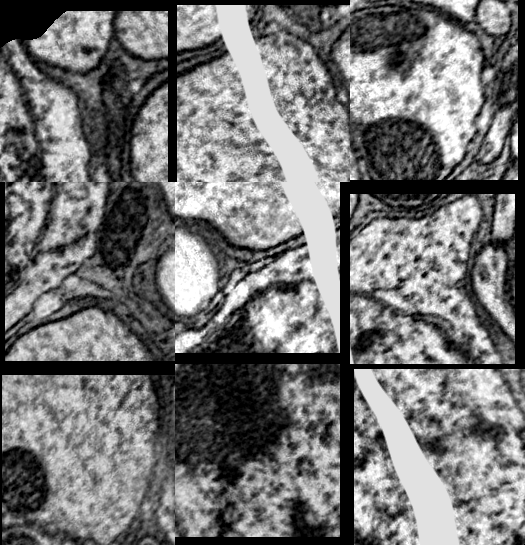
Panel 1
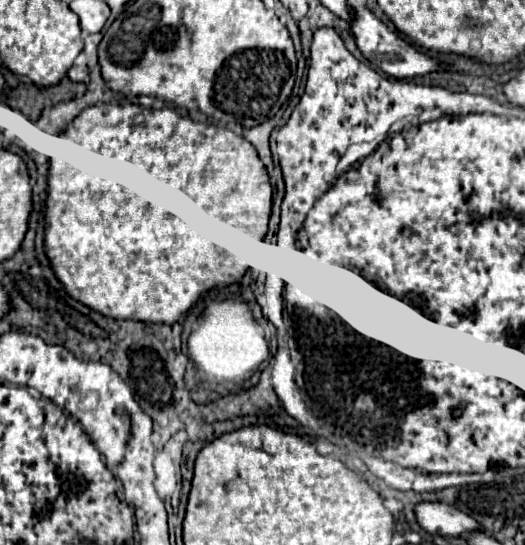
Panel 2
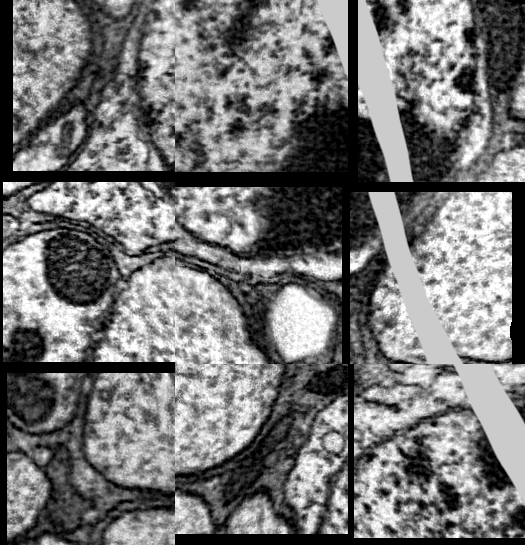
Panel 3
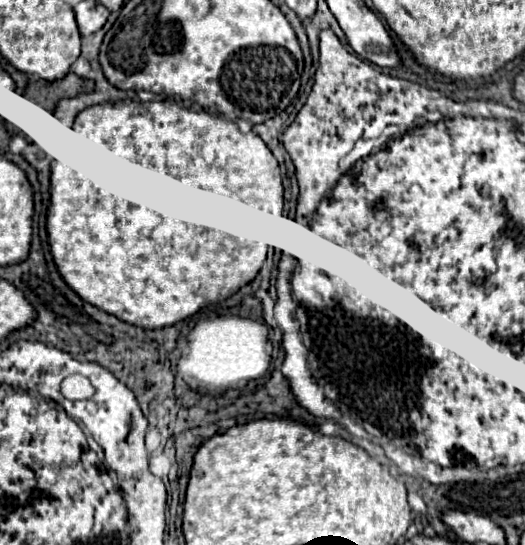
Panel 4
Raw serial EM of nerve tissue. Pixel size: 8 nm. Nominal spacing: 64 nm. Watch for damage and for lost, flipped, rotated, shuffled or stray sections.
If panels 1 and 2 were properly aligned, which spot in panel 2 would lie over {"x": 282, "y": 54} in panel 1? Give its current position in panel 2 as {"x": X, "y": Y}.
{"x": 80, "y": 138}

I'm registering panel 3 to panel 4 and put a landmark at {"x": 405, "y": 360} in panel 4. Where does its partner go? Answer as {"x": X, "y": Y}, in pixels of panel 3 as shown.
{"x": 335, "y": 131}

